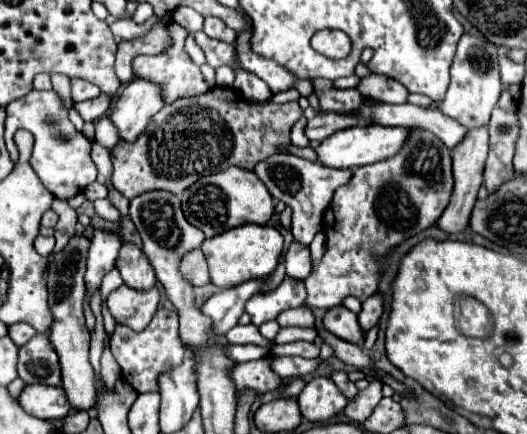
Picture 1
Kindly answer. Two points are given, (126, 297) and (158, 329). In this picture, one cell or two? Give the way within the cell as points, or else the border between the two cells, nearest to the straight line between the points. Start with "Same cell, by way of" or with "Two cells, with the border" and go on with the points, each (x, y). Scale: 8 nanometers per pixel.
Two cells, with the border (116, 322), (129, 325), (131, 328), (134, 328), (134, 331), (143, 331), (150, 324), (150, 321), (153, 319), (154, 313), (161, 306)

